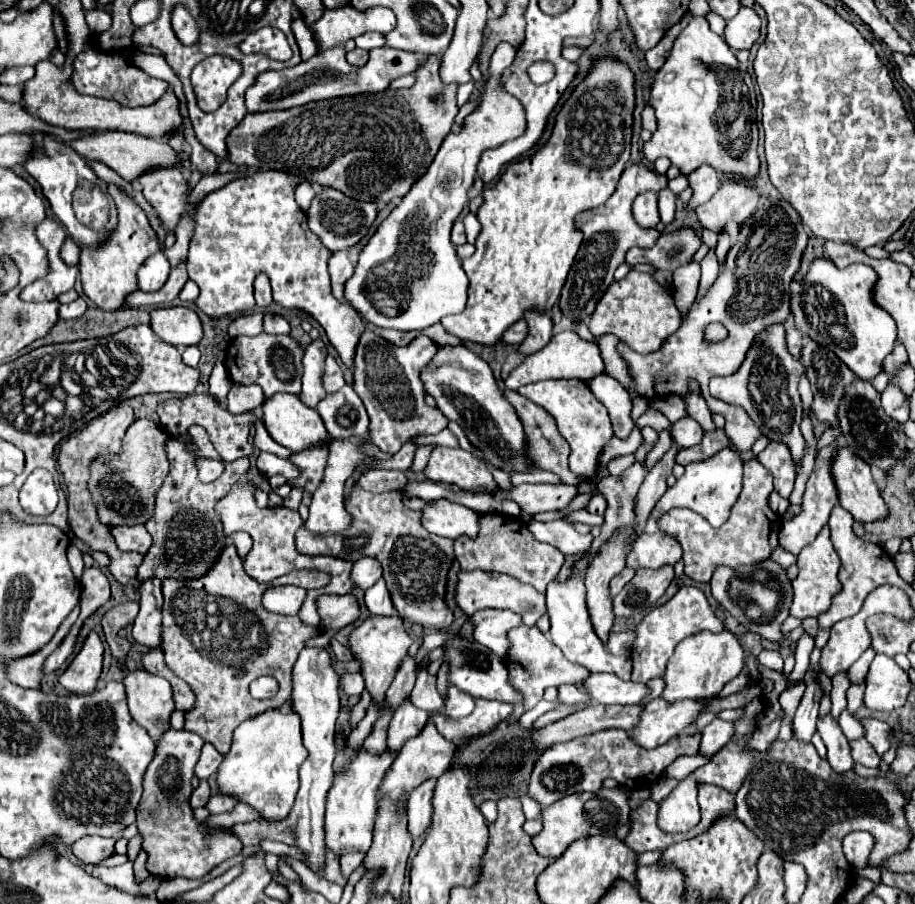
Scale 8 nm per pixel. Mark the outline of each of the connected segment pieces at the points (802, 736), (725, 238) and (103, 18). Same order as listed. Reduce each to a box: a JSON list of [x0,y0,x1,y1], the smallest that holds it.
[[793,666,821,742],[715,234,731,267],[85,8,111,34]]

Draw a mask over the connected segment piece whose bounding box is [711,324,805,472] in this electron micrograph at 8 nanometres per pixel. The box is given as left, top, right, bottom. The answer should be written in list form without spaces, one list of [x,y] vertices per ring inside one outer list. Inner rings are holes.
[[[769,326],[769,330],[763,330],[749,348],[749,354],[745,356],[745,362],[741,364],[741,370],[737,374],[725,376],[725,378],[711,378],[713,396],[721,398],[729,404],[745,408],[745,412],[757,422],[761,434],[765,434],[773,442],[781,442],[791,450],[795,472],[801,472],[801,458],[805,452],[805,440],[799,432],[801,424],[801,398],[797,392],[799,376],[803,374],[803,366],[797,358],[793,358],[785,346],[785,326]]]

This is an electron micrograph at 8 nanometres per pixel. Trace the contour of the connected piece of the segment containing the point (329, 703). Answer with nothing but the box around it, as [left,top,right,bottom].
[229,648,339,878]

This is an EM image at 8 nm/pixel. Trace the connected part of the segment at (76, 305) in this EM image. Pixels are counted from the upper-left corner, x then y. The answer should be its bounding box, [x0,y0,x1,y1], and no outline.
[59,298,87,320]

